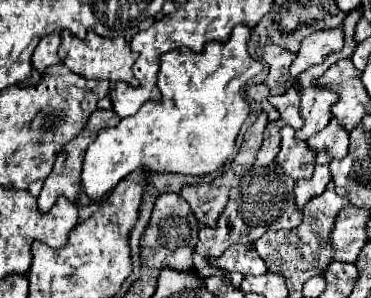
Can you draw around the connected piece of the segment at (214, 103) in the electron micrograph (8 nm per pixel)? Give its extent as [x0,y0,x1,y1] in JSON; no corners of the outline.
[82,23,263,201]

